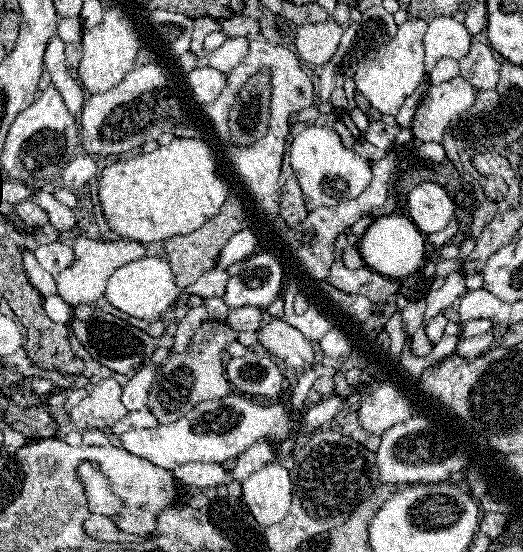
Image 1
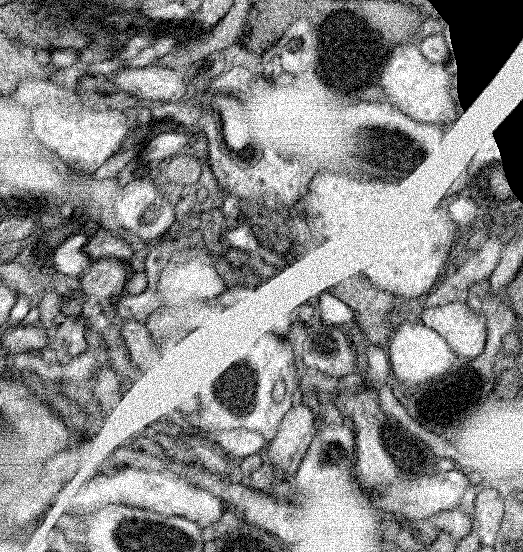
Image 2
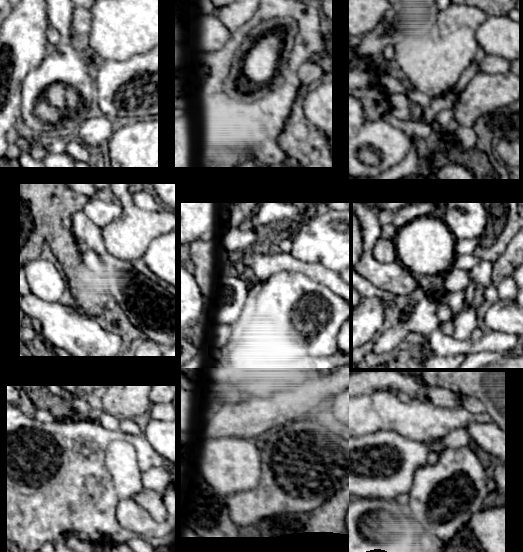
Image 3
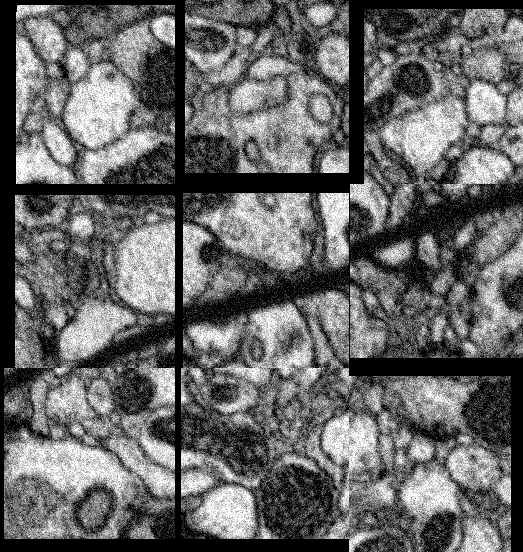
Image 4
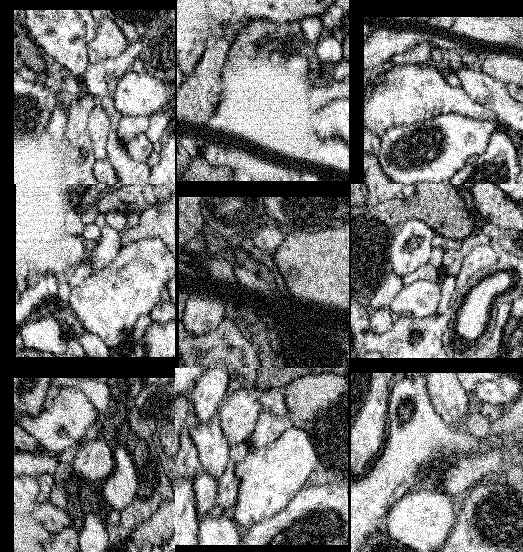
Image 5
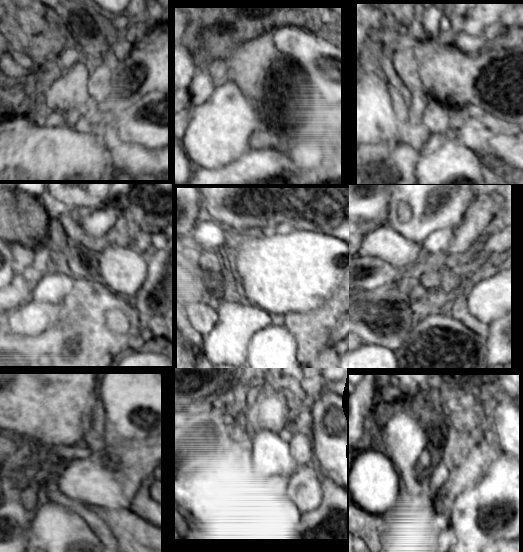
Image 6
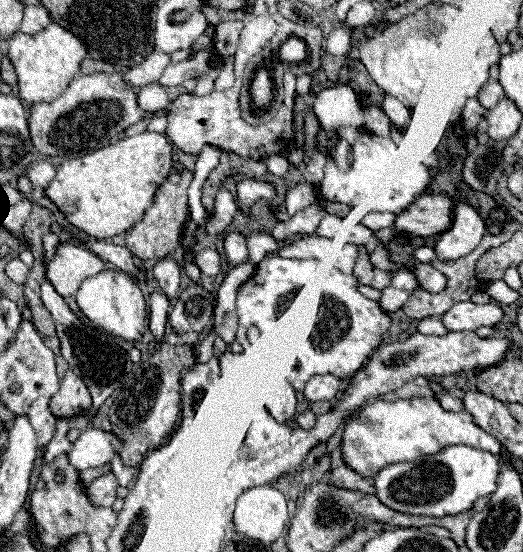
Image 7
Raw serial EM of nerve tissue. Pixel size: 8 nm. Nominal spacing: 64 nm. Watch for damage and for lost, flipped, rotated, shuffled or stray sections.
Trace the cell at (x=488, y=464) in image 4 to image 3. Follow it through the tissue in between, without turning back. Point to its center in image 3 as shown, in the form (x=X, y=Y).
(x=380, y=466)

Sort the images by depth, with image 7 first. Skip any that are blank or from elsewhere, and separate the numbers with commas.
7, 5, 2, 3, 1, 6, 4

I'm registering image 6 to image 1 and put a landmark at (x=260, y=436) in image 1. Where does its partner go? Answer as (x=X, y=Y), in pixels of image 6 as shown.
(x=359, y=321)

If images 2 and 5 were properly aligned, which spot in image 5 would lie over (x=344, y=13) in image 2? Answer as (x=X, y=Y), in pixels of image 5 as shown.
(x=366, y=220)

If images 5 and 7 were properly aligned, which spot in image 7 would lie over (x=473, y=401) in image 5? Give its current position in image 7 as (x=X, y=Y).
(x=303, y=400)

